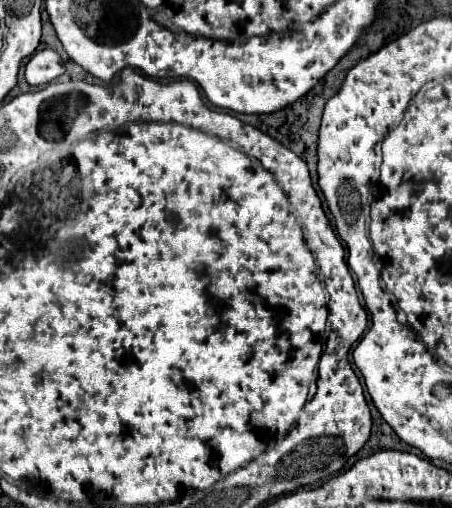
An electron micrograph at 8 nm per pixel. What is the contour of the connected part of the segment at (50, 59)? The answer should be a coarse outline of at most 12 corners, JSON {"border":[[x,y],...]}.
{"border":[[42,49],[26,63],[26,81],[46,85],[64,73],[64,61]]}

